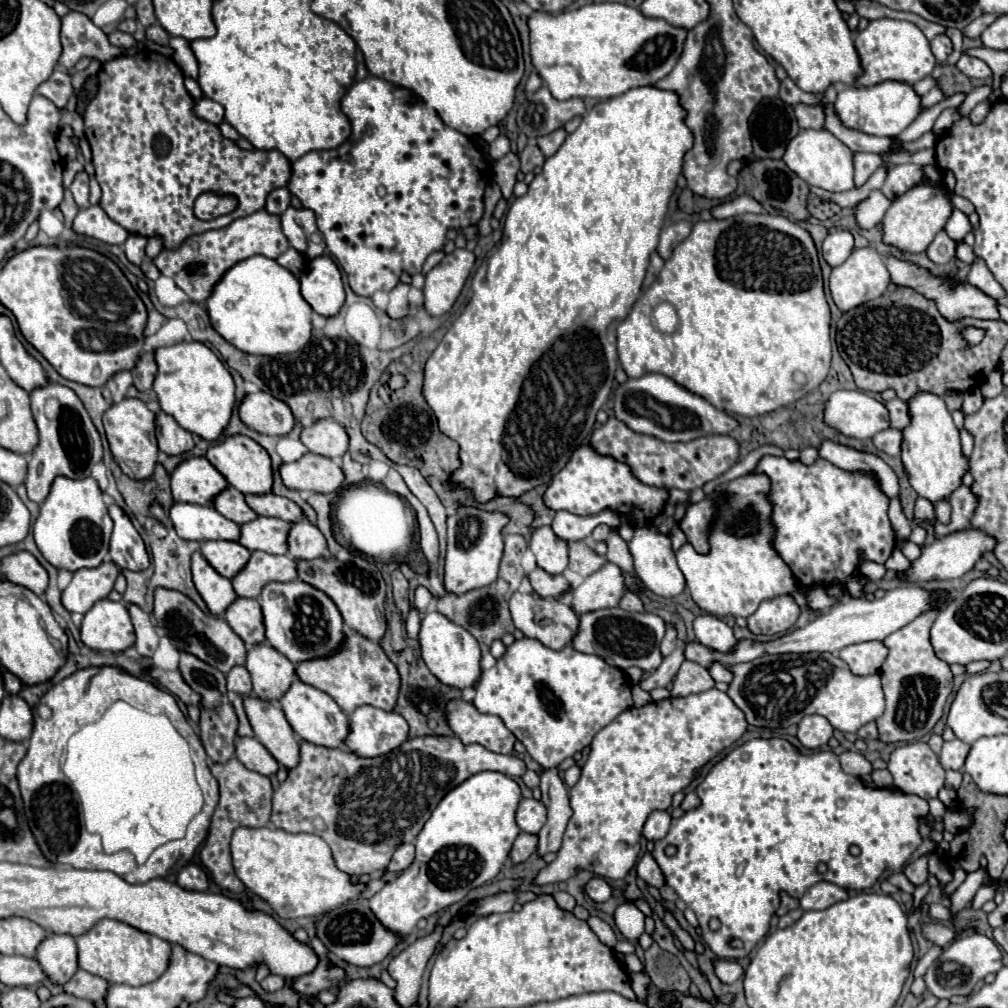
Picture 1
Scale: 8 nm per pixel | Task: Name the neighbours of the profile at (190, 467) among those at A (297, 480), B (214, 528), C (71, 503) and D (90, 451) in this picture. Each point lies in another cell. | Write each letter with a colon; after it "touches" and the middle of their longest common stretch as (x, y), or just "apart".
A: apart
B: touches (191, 502)
C: apart
D: apart

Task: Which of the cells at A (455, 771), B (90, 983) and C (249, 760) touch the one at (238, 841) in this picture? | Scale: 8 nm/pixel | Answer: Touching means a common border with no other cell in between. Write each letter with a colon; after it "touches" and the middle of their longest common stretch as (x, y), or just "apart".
A: touches (321, 839)
B: apart
C: apart

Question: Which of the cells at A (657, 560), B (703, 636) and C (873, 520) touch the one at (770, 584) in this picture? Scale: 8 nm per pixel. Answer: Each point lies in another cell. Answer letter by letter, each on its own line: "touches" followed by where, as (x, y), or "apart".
A: touches (680, 570)
B: touches (715, 616)
C: touches (773, 528)

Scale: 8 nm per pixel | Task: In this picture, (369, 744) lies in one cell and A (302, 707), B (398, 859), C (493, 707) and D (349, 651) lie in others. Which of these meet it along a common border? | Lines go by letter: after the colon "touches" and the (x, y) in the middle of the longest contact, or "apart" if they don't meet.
A: touches (348, 730)
B: apart
C: apart
D: touches (372, 706)

